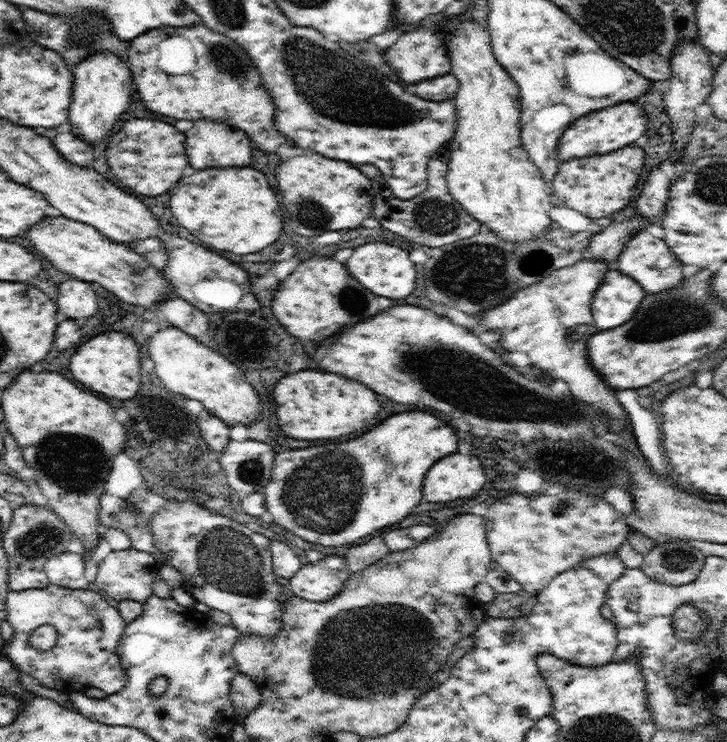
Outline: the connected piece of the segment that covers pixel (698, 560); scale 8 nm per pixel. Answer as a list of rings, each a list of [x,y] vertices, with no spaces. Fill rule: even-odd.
[[[674,543],[655,545],[643,558],[641,569],[650,580],[672,586],[693,582],[706,560],[698,548]]]

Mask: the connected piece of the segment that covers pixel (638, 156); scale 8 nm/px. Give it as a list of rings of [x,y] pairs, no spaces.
[[[636,145],[624,146],[608,154],[573,158],[561,163],[550,184],[552,202],[585,214],[588,218],[611,216],[626,207],[644,168],[645,152]]]

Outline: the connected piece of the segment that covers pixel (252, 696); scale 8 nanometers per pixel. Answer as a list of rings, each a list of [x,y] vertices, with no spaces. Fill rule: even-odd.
[[[240,672],[231,680],[230,696],[240,723],[256,710],[261,701],[259,685]]]

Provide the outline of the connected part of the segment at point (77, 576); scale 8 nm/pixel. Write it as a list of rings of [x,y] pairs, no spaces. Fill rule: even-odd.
[[[69,551],[50,557],[44,564],[44,573],[49,585],[76,590],[88,589],[91,585],[84,576],[85,557],[81,553]]]

